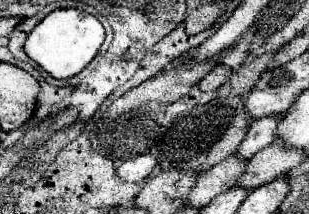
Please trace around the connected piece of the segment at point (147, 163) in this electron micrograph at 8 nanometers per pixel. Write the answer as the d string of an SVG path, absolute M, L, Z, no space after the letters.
M143 154L133 160L125 160L117 168L117 174L123 176L125 182L139 182L139 180L155 174L155 170L157 170L157 158L153 158L151 154Z

